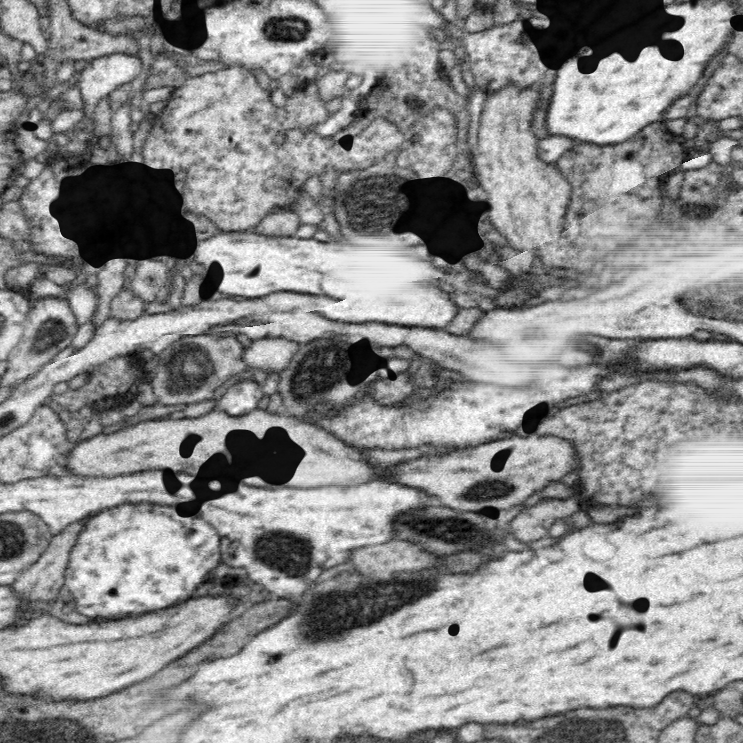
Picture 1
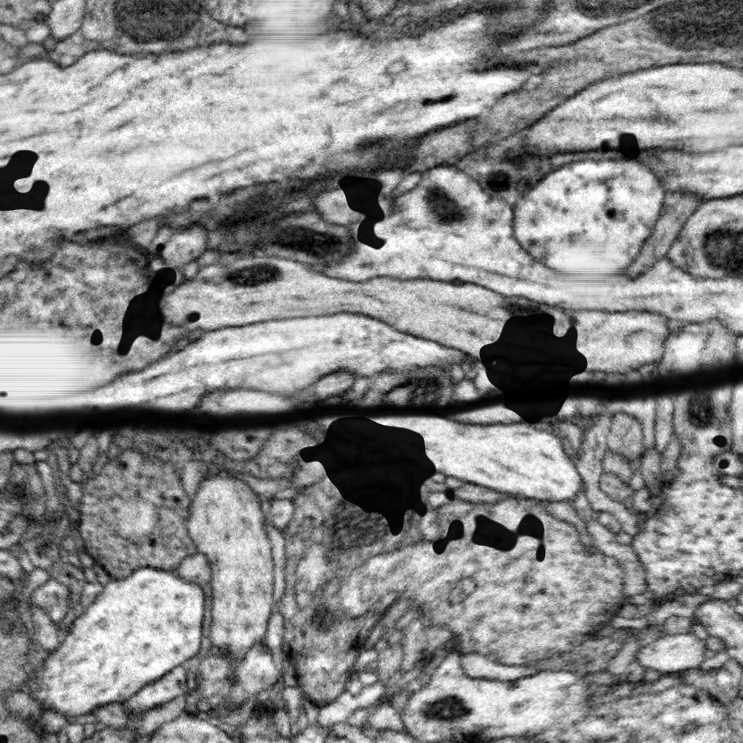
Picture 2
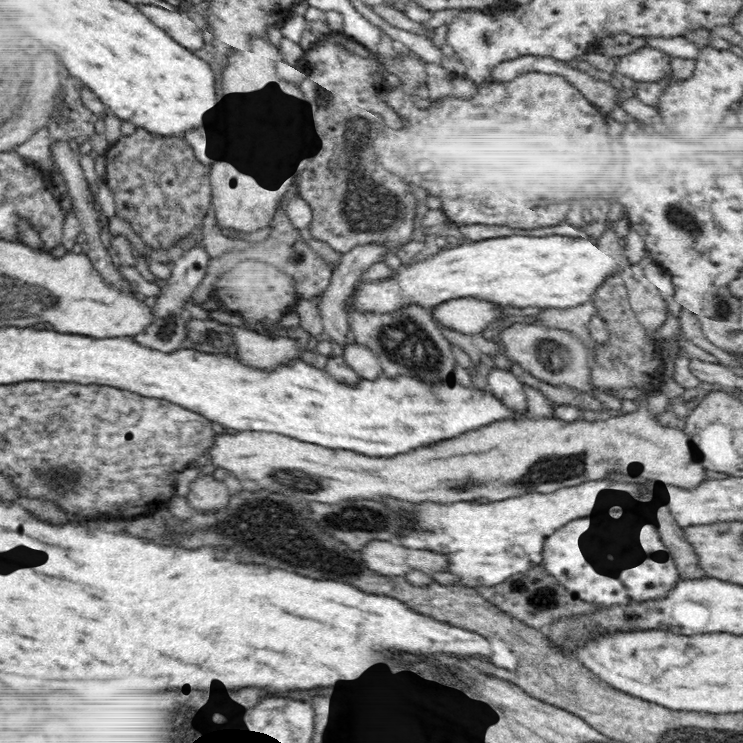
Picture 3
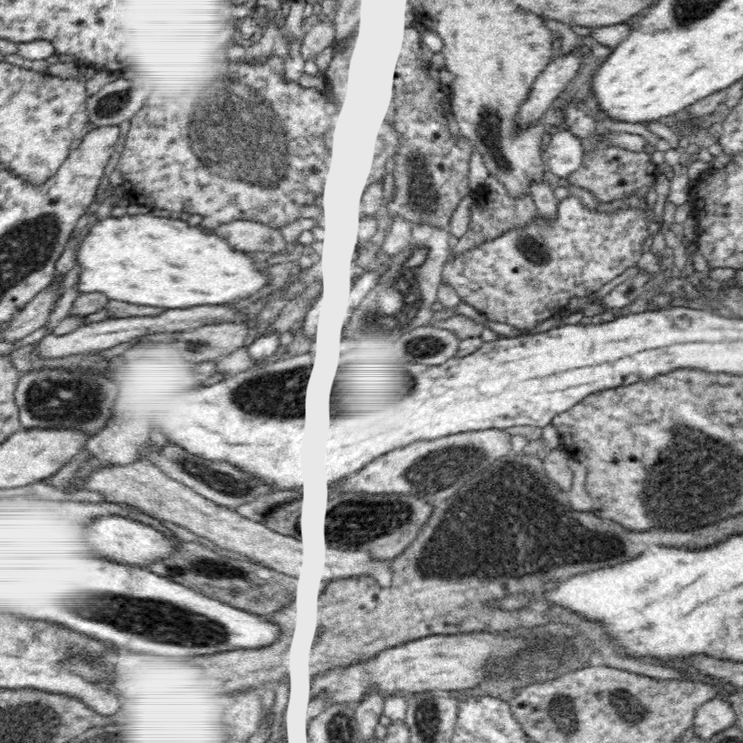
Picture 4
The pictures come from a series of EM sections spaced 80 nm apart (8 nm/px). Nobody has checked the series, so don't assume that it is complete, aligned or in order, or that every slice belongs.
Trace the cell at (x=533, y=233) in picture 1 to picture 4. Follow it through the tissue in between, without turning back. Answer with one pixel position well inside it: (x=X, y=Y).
(x=491, y=49)

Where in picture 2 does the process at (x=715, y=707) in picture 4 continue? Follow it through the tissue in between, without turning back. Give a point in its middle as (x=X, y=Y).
(x=67, y=14)

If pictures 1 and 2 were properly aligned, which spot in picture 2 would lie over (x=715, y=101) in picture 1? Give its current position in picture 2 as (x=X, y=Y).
(x=61, y=596)

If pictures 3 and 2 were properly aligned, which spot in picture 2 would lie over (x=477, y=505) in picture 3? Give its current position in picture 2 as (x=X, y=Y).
(x=452, y=274)

